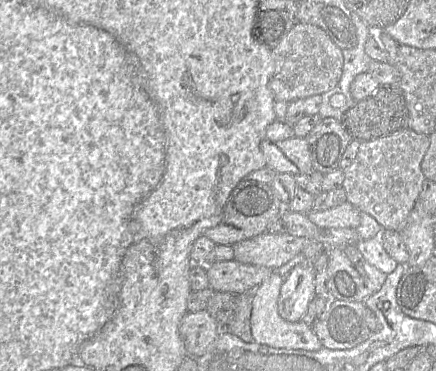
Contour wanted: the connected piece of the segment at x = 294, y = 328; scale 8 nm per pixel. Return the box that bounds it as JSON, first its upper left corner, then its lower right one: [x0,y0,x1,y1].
[251,270,323,351]

